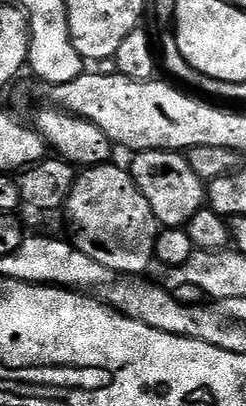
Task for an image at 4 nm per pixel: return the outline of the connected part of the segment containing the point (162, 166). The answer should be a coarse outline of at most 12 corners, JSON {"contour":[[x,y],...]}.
{"contour":[[141,151],[129,170],[160,228],[186,228],[207,189],[186,154]]}

